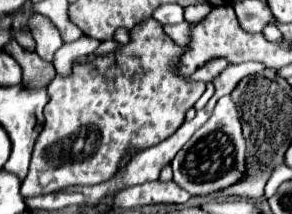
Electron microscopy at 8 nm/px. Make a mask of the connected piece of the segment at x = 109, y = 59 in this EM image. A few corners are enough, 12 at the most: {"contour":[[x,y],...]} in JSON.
{"contour":[[155,18],[47,86],[25,196],[115,176],[205,92]]}

